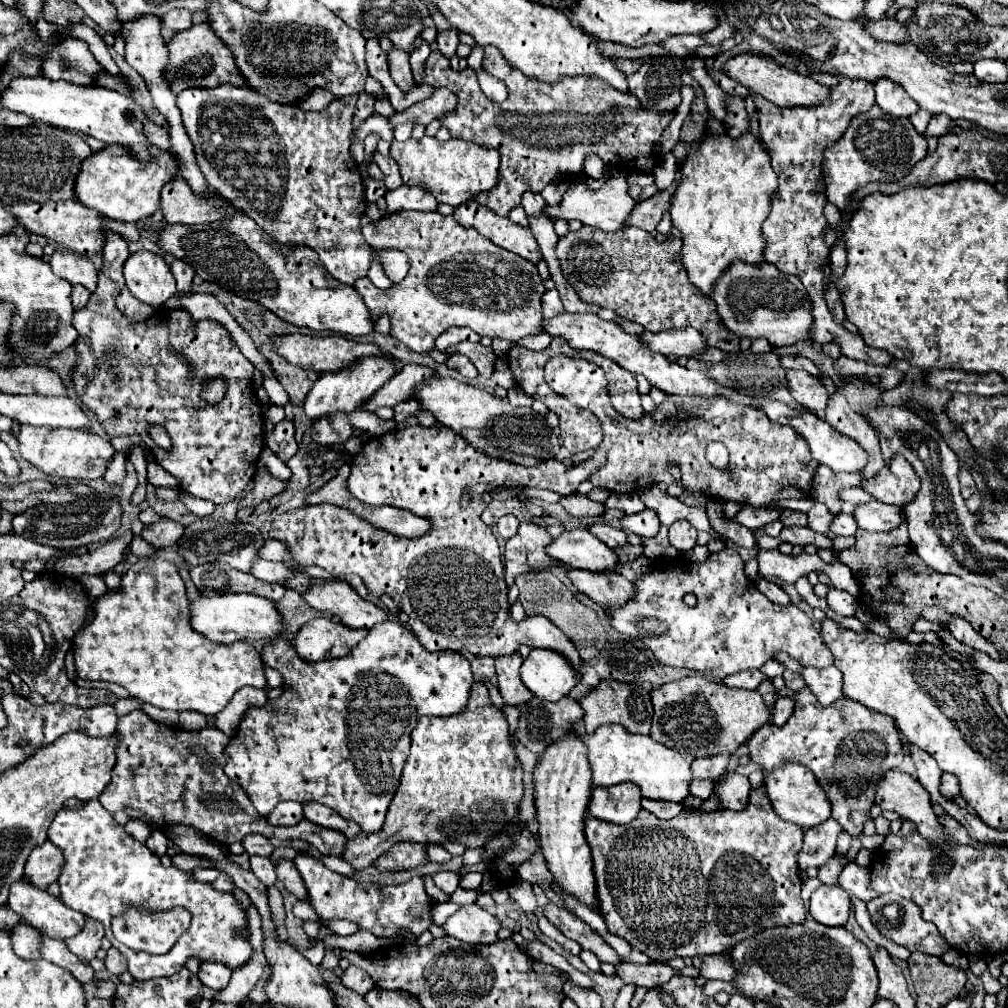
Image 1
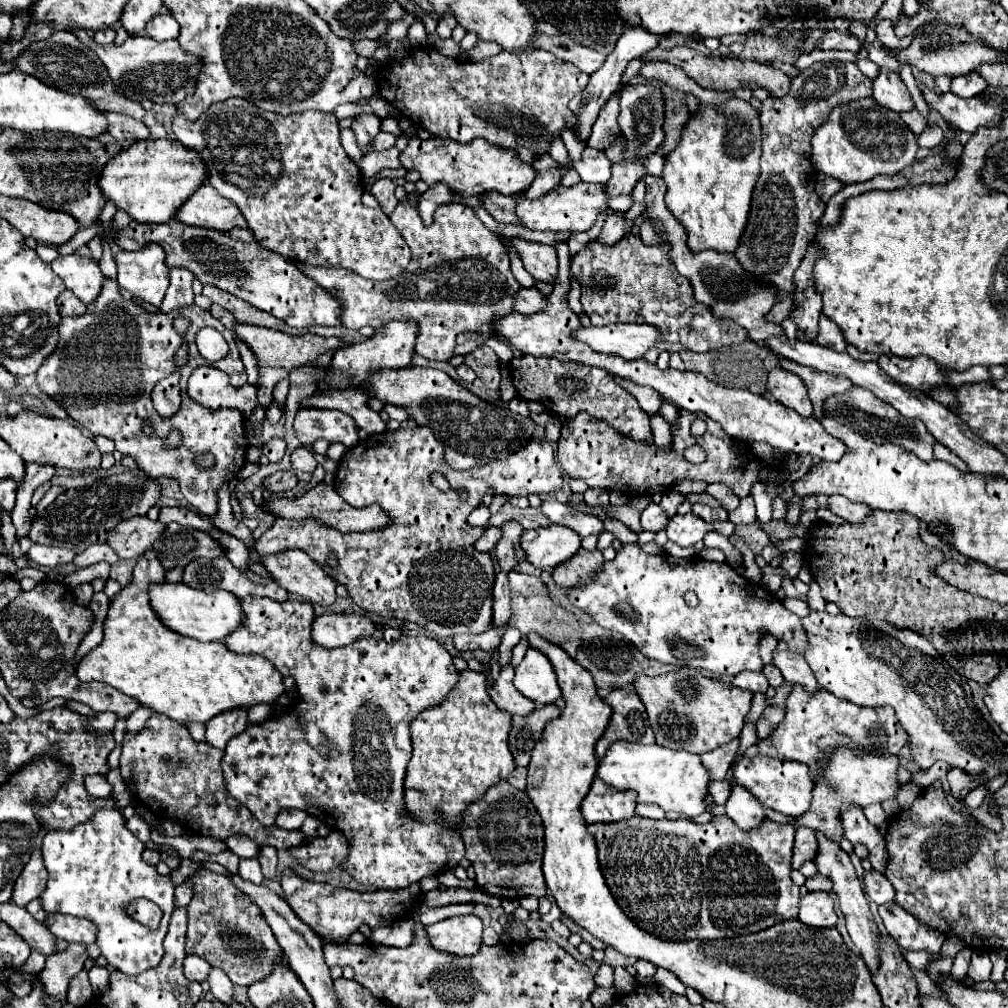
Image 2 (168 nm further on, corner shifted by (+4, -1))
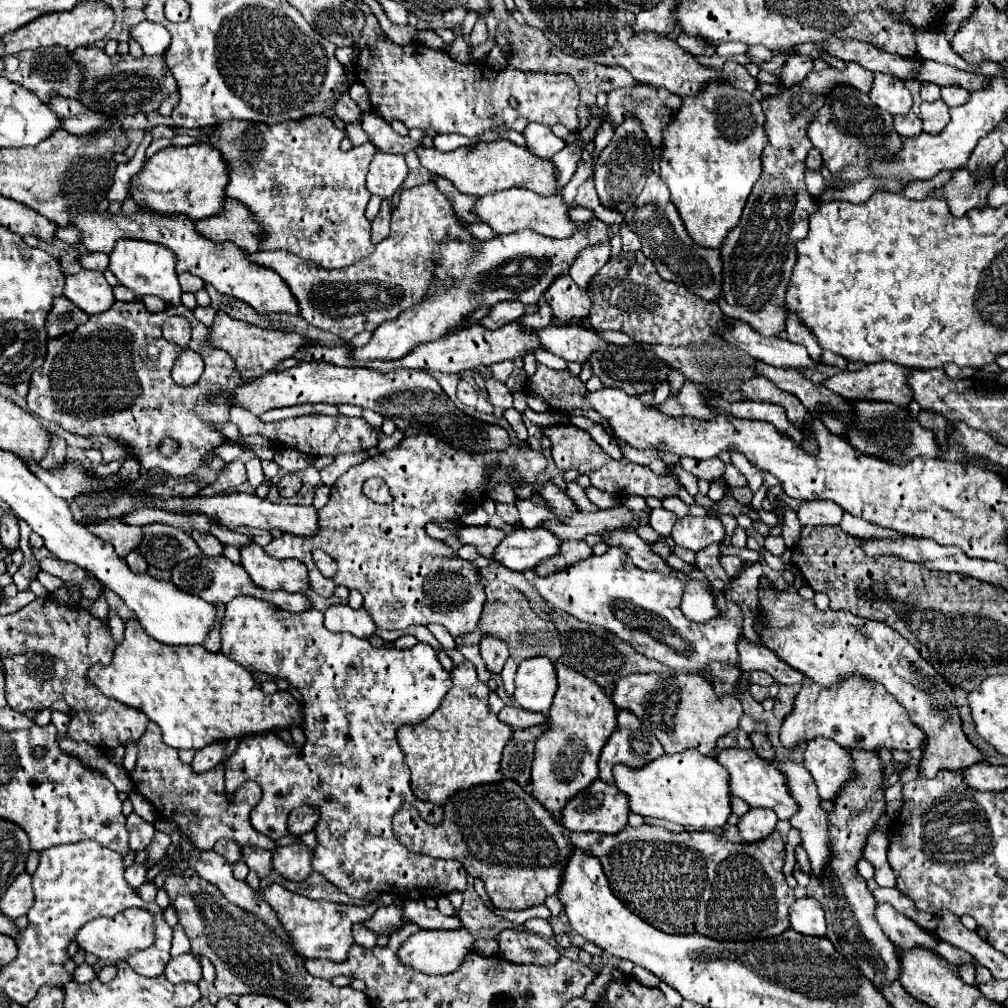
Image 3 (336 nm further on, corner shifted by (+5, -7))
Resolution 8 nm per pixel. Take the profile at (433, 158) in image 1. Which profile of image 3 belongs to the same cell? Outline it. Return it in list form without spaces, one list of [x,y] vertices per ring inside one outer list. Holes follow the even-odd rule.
[[[498,139],[492,143],[478,143],[470,147],[458,147],[450,153],[442,153],[438,149],[416,149],[420,163],[434,175],[446,177],[452,185],[466,195],[482,197],[488,193],[496,193],[510,187],[524,187],[538,195],[554,195],[556,193],[556,167],[552,167],[550,159],[540,159],[532,155],[526,147],[518,147],[506,139]]]

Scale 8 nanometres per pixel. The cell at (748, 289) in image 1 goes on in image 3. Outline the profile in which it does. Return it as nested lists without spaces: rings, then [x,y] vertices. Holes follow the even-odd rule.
[[[652,173],[646,179],[646,185],[642,193],[638,195],[636,203],[624,213],[624,219],[628,227],[640,237],[642,241],[642,251],[644,255],[654,263],[658,275],[666,281],[680,281],[688,291],[694,295],[706,299],[706,301],[716,301],[720,295],[720,285],[722,285],[722,259],[720,251],[716,249],[704,249],[696,245],[690,235],[684,229],[684,223],[678,215],[678,209],[670,201],[670,191],[666,183],[660,179],[660,175]]]

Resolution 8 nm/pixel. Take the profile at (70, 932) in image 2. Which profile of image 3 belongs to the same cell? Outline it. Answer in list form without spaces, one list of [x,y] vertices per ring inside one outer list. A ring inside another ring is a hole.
[[[126,909],[124,913],[118,913],[116,917],[98,917],[88,921],[76,935],[76,943],[86,951],[96,955],[98,959],[120,963],[128,959],[128,955],[148,949],[154,941],[154,927],[152,927],[152,915],[144,909]]]

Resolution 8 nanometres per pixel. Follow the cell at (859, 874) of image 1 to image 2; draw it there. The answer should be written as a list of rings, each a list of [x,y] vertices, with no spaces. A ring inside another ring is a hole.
[[[875,869],[863,873],[863,883],[865,883],[865,893],[867,893],[867,897],[869,897],[871,901],[875,901],[877,905],[893,901],[893,895],[895,895],[893,885],[891,885],[881,873],[877,873]]]

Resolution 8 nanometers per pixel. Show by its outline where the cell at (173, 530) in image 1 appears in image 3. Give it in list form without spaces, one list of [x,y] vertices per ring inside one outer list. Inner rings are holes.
[[[102,519],[100,523],[86,523],[86,527],[104,541],[110,541],[120,557],[126,557],[130,551],[138,549],[142,541],[140,527],[124,525],[120,519]]]

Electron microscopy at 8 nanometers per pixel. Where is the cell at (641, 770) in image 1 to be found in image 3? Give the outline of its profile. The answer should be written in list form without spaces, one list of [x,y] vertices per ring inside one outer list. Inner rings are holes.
[[[696,749],[662,755],[660,759],[640,769],[616,765],[614,779],[616,787],[624,795],[628,795],[632,813],[638,813],[642,817],[666,819],[684,825],[690,831],[710,831],[724,827],[732,813],[728,771],[724,771],[724,767],[720,767],[714,757],[700,755]]]

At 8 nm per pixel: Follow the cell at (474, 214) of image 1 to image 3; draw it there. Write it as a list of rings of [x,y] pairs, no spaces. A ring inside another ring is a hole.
[[[568,275],[558,277],[556,283],[552,283],[544,293],[544,299],[552,307],[552,315],[564,323],[570,319],[586,319],[592,307],[588,293],[576,287]]]

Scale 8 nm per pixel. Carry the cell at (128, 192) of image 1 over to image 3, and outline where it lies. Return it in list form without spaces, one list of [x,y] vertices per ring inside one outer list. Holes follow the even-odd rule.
[[[200,143],[200,145],[190,145],[190,147],[166,147],[158,151],[156,155],[152,155],[144,163],[142,171],[132,177],[130,191],[132,191],[132,197],[146,209],[152,209],[158,213],[186,213],[192,221],[200,221],[224,209],[226,185],[228,185],[228,165],[224,165],[224,157],[220,155],[216,147],[208,143]]]

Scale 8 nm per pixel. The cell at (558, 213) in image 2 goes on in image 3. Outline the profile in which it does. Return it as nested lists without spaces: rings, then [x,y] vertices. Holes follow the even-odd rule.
[[[506,189],[506,191],[498,191],[492,195],[480,197],[474,203],[472,213],[482,223],[488,223],[498,235],[514,233],[514,231],[522,231],[522,229],[532,229],[532,231],[546,235],[546,237],[566,237],[566,235],[572,235],[576,229],[576,223],[570,221],[566,215],[568,209],[570,207],[564,205],[558,195],[540,197],[528,189]]]

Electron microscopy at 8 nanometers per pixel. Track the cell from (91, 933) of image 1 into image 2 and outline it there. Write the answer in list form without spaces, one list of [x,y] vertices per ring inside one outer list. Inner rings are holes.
[[[69,943],[65,951],[51,955],[43,971],[39,973],[39,979],[43,981],[47,995],[59,999],[65,997],[69,981],[83,969],[87,957],[87,945],[79,943]]]

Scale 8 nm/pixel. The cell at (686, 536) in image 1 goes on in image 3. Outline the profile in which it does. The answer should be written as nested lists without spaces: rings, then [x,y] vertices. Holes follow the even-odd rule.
[[[692,515],[678,519],[670,533],[676,545],[686,547],[690,551],[700,551],[710,543],[722,543],[724,535],[726,533],[720,519],[692,517]]]

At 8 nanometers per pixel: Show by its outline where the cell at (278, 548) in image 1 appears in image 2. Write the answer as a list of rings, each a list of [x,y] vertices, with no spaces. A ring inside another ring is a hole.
[[[229,481],[227,485],[221,487],[221,491],[219,491],[219,495],[217,495],[217,497],[219,497],[219,511],[215,513],[213,519],[215,519],[217,529],[223,529],[225,533],[229,533],[229,535],[245,541],[247,549],[251,549],[253,543],[255,543],[253,533],[251,533],[251,529],[247,529],[243,523],[239,523],[239,521],[233,519],[233,511],[231,511],[231,505],[229,505],[229,497],[231,497],[231,491],[233,491],[235,485],[237,485],[237,481]]]

